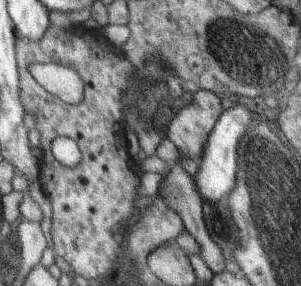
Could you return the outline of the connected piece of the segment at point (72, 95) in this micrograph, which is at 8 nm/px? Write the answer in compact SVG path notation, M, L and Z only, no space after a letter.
M46 63L43 65L29 65L28 67L31 77L51 95L61 99L63 103L75 105L81 101L83 95L83 83L79 79L79 75L69 69L63 67L59 63Z

